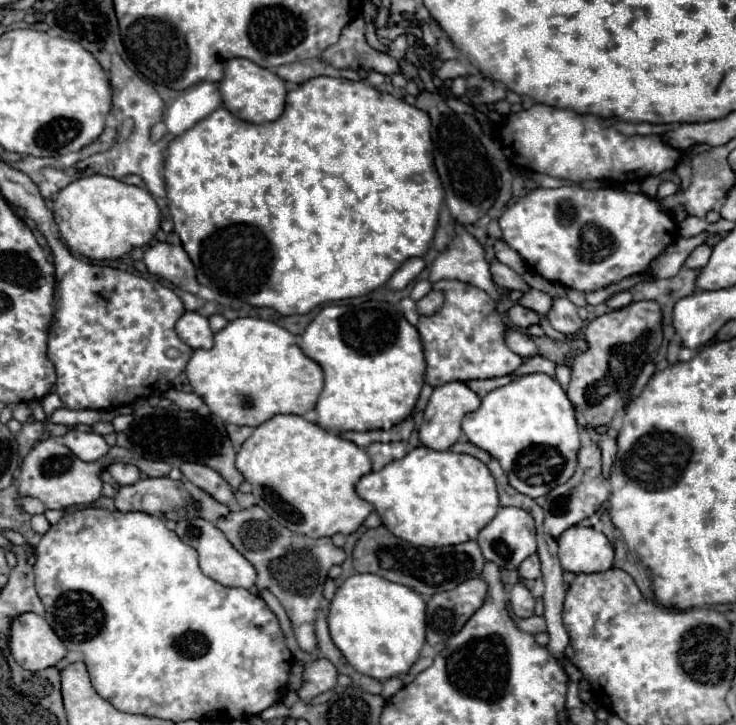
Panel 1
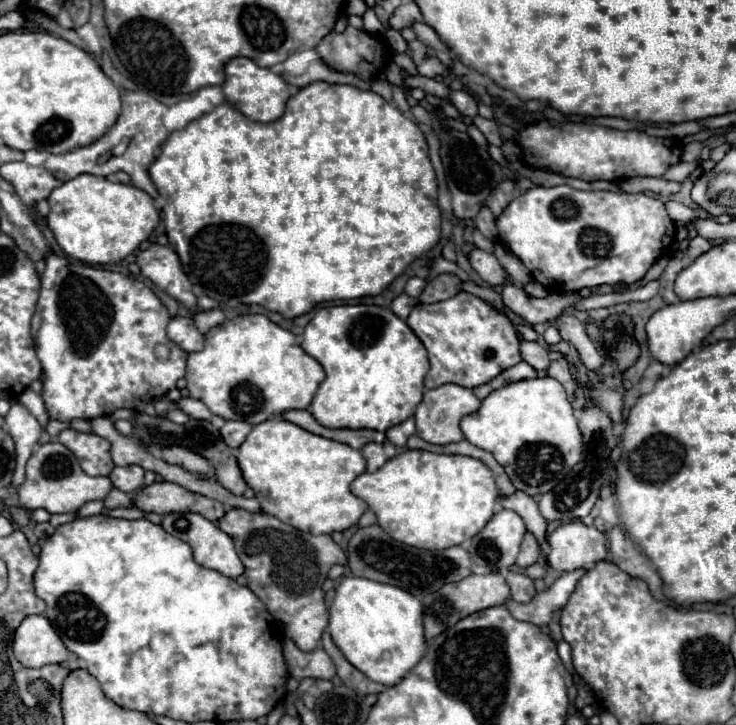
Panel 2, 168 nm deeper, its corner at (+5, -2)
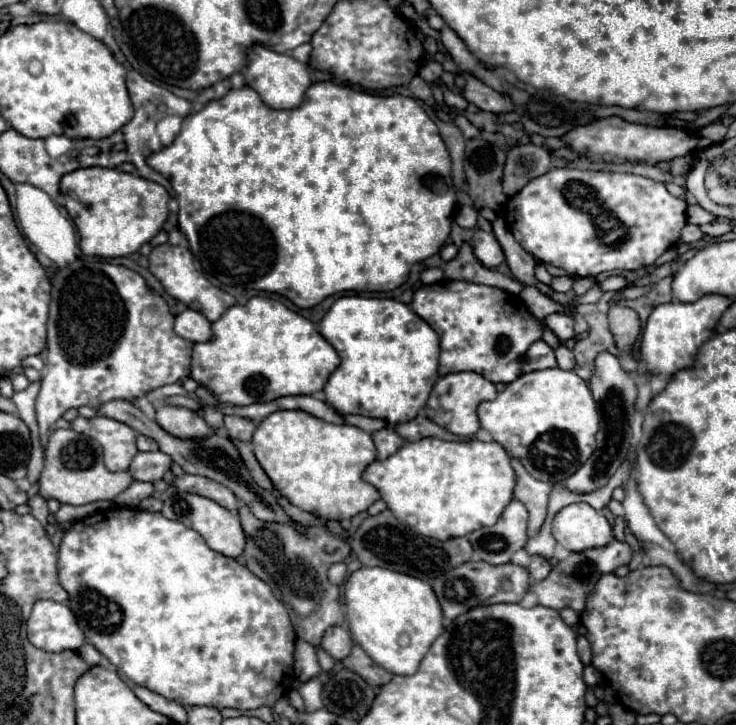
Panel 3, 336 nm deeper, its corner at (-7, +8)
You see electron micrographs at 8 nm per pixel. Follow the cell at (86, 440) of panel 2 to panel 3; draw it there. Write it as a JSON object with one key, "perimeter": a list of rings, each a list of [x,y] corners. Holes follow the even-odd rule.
{"perimeter":[[[96,415],[92,419],[76,417],[72,429],[78,433],[96,439],[104,449],[104,463],[110,471],[126,471],[132,457],[138,453],[136,437],[138,433],[126,423],[120,423],[110,417]]]}

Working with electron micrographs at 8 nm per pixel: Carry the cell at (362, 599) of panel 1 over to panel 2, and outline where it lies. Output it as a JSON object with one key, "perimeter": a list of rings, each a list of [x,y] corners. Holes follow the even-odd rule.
{"perimeter":[[[344,577],[330,605],[328,631],[344,657],[368,679],[396,685],[424,655],[422,603],[408,591],[364,577]]]}

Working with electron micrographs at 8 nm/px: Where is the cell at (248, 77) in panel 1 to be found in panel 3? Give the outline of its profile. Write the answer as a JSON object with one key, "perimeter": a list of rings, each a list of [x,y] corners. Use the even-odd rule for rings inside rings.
{"perimeter":[[[254,45],[248,51],[248,67],[246,67],[246,83],[258,91],[262,101],[272,109],[294,109],[302,103],[306,89],[312,85],[310,67],[306,63],[296,61],[290,55],[282,55],[266,49],[264,45]]]}

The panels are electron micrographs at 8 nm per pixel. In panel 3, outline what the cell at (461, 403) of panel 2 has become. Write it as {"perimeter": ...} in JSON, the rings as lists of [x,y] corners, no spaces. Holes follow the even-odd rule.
{"perimeter":[[[450,373],[436,381],[430,399],[424,407],[424,413],[428,419],[432,419],[436,425],[444,427],[450,433],[458,437],[472,437],[480,429],[480,421],[476,415],[478,403],[494,397],[496,397],[496,385],[486,377],[482,377],[480,373]]]}

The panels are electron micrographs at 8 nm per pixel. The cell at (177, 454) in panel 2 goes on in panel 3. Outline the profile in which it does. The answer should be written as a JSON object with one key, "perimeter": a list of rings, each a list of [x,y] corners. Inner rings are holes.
{"perimeter":[[[176,405],[156,409],[156,423],[174,437],[206,437],[212,431],[196,411]]]}

